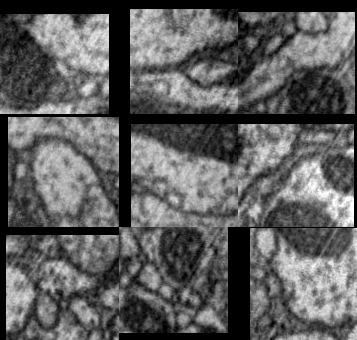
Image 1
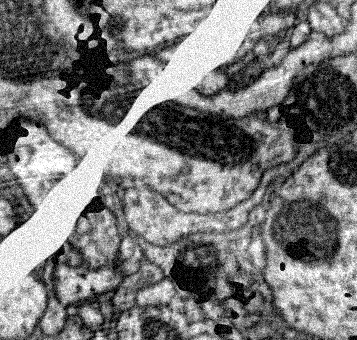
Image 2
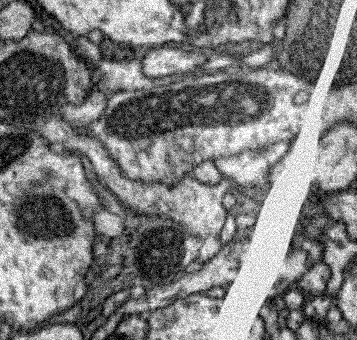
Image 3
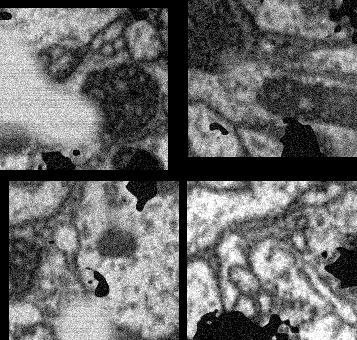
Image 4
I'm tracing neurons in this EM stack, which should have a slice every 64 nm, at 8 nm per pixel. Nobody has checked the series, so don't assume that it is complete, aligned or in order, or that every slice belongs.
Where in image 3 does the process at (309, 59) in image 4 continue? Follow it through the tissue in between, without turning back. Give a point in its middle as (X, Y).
(158, 63)

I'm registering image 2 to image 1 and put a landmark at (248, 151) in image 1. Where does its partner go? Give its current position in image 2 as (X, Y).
(264, 153)

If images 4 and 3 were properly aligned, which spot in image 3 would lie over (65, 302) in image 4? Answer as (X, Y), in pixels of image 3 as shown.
(105, 284)

